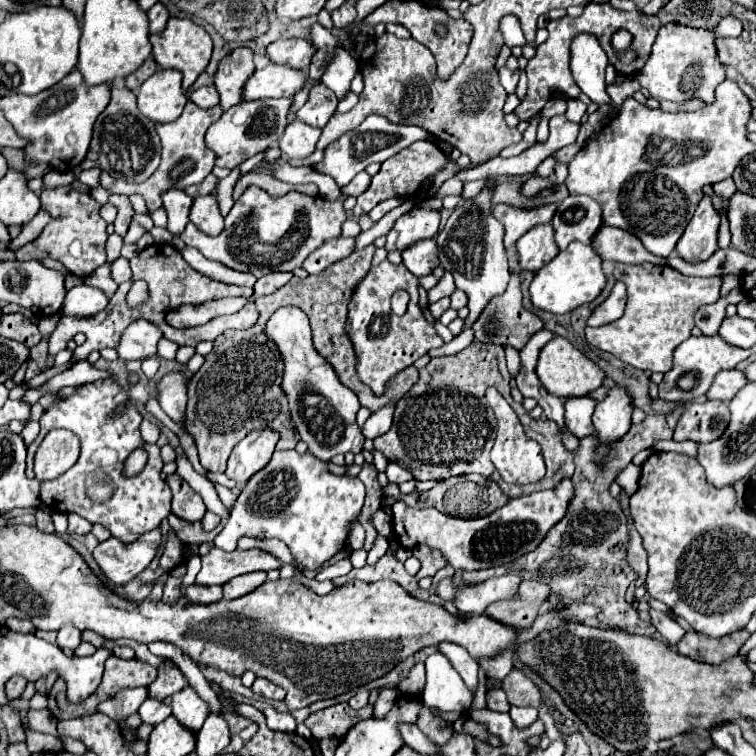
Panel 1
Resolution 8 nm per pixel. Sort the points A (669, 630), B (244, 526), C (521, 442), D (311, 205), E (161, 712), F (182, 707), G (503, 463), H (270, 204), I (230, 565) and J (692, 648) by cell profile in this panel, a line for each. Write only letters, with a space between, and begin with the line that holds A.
A
B
C G
D H
E
F
I
J

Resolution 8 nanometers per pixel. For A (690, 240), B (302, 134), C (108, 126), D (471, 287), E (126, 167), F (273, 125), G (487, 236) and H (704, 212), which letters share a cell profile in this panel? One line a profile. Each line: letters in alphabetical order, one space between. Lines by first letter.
A H
B
C E
D G
F

